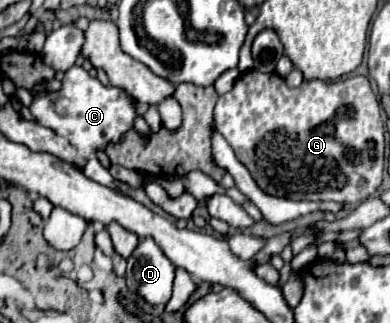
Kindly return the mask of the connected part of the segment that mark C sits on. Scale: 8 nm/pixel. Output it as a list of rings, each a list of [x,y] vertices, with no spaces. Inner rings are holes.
[[[72,66],[72,70],[66,72],[60,92],[34,96],[30,112],[42,126],[52,128],[60,138],[76,146],[84,158],[90,158],[96,150],[104,150],[108,142],[116,142],[124,130],[132,128],[136,118],[132,96],[120,88],[102,86],[100,80],[90,76],[82,66]]]

